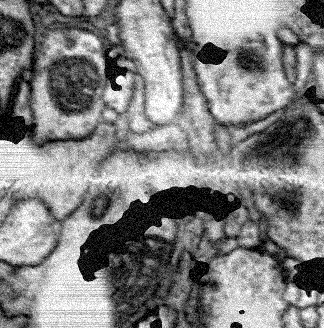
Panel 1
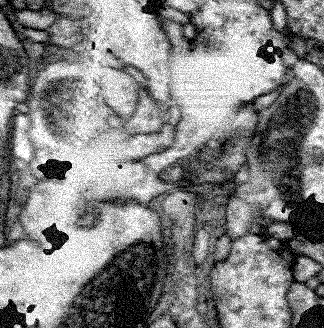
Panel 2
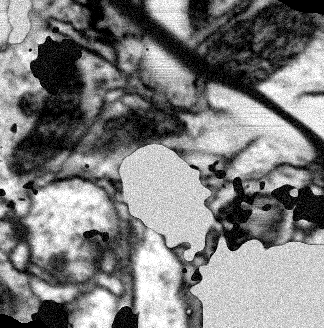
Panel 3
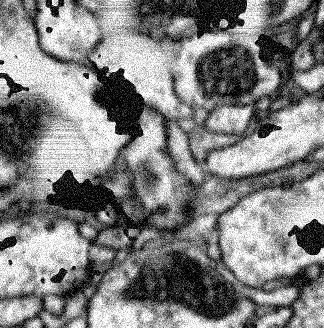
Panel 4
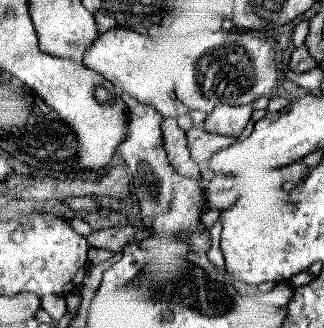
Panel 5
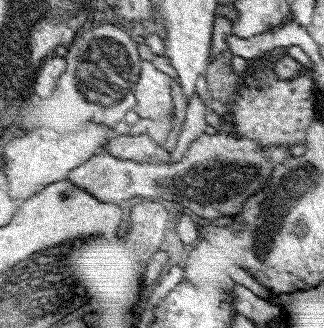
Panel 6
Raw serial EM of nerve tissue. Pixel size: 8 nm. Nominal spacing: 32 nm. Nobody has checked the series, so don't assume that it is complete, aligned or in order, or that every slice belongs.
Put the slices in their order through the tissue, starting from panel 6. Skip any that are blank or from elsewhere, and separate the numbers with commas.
6, 3, 2, 5, 4, 1

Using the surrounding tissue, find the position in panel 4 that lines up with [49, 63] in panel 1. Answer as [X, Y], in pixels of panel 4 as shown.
[244, 45]

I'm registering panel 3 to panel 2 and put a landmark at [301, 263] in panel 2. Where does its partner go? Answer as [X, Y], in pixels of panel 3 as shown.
[81, 0]

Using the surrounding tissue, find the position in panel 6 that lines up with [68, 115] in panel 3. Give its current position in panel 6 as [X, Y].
[265, 208]

